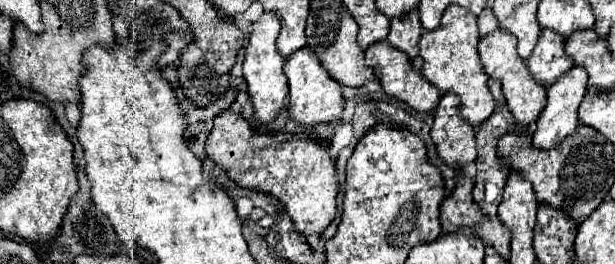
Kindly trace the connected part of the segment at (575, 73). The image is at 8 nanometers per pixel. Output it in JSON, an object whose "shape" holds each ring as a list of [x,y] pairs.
{"shape":[[[572,67],[564,79],[548,87],[548,101],[532,137],[534,149],[552,149],[574,133],[578,127],[578,107],[584,97],[584,79],[588,75],[580,67]]]}

